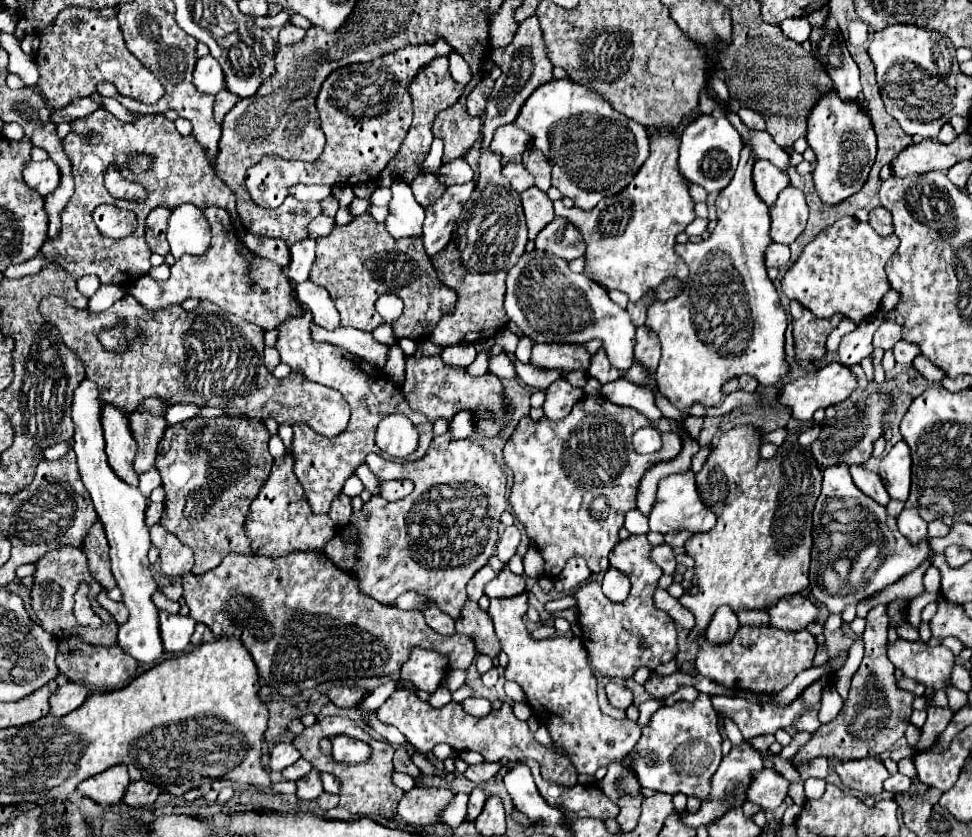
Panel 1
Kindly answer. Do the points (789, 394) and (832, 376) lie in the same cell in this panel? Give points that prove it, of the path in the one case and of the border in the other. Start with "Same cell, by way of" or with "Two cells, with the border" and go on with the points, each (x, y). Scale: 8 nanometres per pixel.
Same cell, by way of (811, 393)

